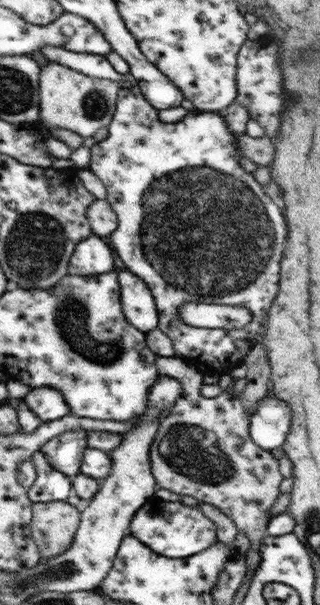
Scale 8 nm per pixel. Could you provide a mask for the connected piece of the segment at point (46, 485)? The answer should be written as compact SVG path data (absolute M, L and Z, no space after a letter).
M38 451L31 459L36 468L36 477L26 492L31 503L64 501L72 487L71 478L55 470Z

